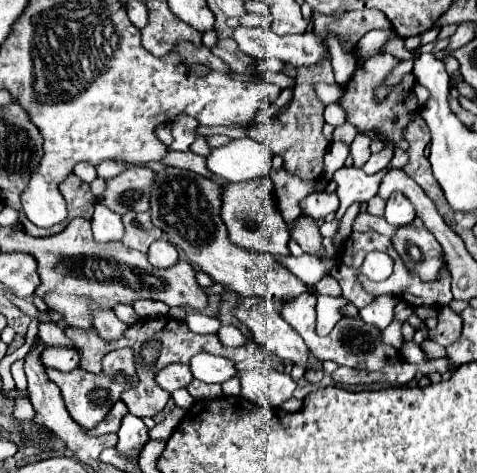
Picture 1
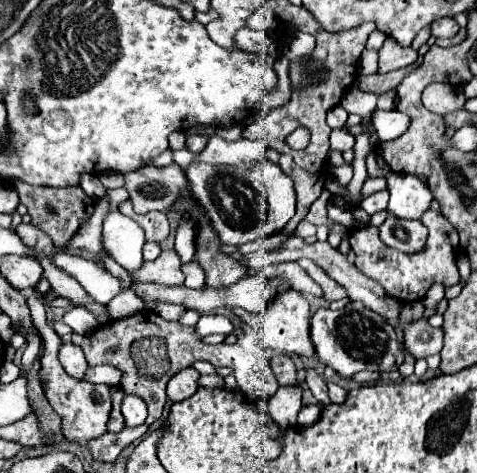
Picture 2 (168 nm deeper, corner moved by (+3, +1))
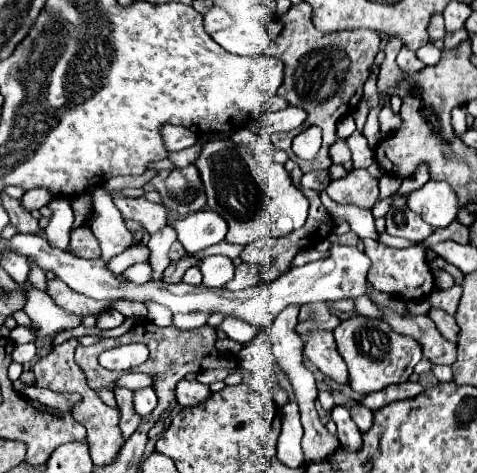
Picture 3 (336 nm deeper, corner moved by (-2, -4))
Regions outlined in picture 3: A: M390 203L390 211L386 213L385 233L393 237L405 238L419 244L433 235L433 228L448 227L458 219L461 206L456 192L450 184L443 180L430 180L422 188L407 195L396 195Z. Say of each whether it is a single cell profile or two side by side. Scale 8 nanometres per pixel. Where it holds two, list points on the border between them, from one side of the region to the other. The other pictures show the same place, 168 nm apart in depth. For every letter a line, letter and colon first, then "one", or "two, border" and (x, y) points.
A: two, border (407, 195), (408, 207), (433, 227)

